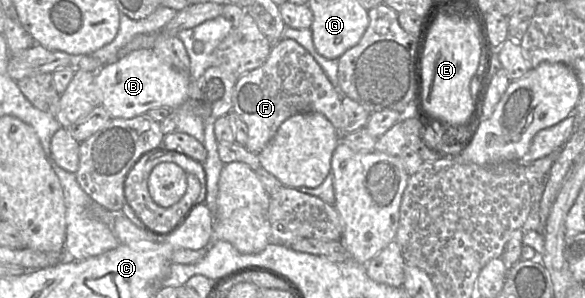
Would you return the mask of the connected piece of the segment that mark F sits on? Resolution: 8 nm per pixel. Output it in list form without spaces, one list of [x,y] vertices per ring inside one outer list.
[[[281,39],[271,48],[267,61],[240,77],[232,93],[232,112],[247,126],[247,150],[259,154],[279,126],[291,116],[316,112],[323,114],[341,135],[341,99],[323,69],[312,55],[292,39]]]

